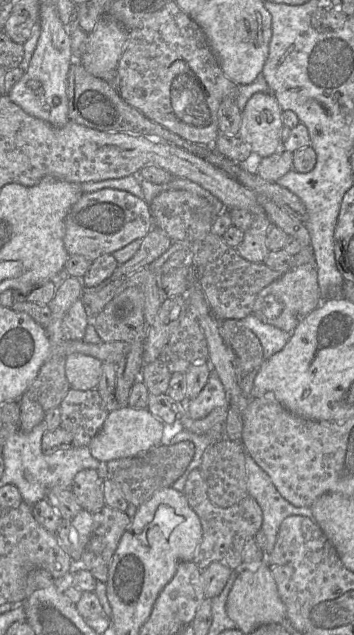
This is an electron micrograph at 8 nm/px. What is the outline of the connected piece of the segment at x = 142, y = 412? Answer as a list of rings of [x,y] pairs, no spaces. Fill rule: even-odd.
[[[129,405],[111,408],[101,430],[91,440],[89,450],[92,456],[100,462],[115,459],[137,457],[160,445],[164,437],[165,424],[145,409],[134,409]]]

